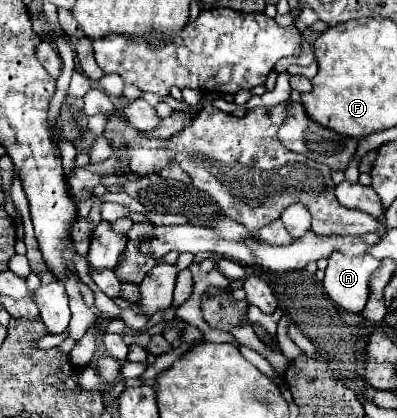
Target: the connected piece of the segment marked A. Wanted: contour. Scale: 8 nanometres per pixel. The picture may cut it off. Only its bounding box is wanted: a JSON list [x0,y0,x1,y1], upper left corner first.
[323,252,381,314]

